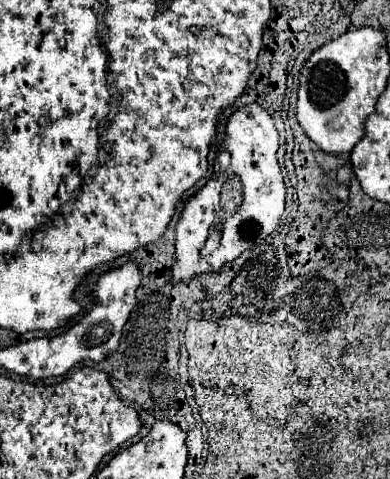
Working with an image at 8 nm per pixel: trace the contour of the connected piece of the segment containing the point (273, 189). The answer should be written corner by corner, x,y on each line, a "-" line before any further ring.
258,103
238,109
228,119
224,149
232,155
232,163
224,171
214,173
212,179
184,205
184,213
176,225
176,261
170,269
170,279
168,279
170,285
188,283
190,279
206,271
218,271
224,263
234,261
236,257
240,257
240,253
248,251
256,243
262,243
270,233
274,233
280,227
286,187
276,159
278,131
272,123
272,117

